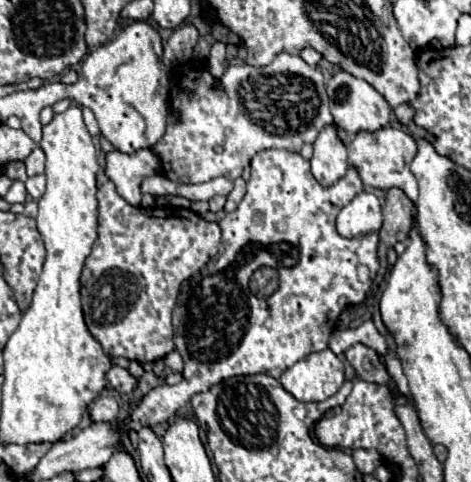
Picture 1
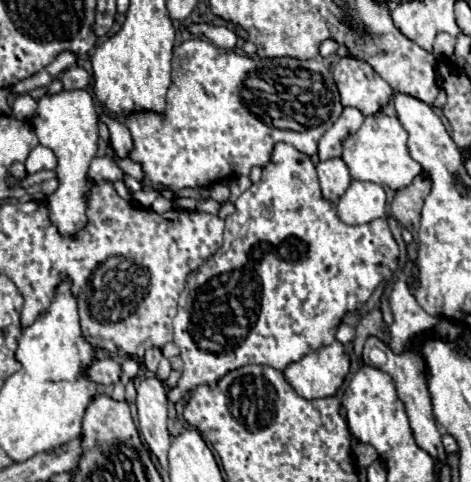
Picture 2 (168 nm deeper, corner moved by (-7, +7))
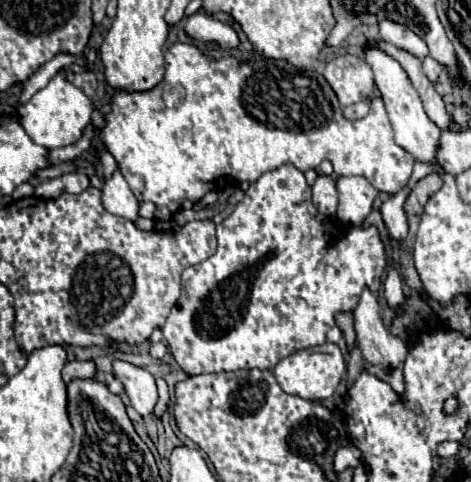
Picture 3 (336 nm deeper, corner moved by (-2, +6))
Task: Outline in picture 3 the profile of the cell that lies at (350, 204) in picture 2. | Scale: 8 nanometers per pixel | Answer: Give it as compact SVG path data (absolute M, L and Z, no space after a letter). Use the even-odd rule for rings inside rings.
M337 177L337 191L337 219L349 225L361 225L367 219L379 193L365 177Z

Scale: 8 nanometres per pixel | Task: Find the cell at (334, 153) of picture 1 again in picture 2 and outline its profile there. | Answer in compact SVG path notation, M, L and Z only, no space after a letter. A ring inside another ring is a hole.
M342 158L326 160L318 164L318 180L322 188L322 196L330 202L338 202L340 196L346 192L348 184L352 182L348 166Z

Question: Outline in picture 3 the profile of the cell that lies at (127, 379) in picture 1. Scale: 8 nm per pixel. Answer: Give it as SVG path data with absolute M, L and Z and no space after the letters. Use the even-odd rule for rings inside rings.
M69 361L63 367L63 381L73 379L93 379L97 375L97 365L93 361Z

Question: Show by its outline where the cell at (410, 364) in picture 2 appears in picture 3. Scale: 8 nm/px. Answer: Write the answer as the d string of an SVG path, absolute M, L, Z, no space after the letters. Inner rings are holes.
M369 289L363 291L361 301L359 301L359 305L355 307L353 313L355 313L357 343L359 343L359 347L363 351L363 359L365 359L367 371L371 371L373 375L377 375L381 381L389 383L395 393L403 395L403 389L405 389L405 381L403 381L403 361L405 361L405 357L409 353L407 345L399 337L393 337L385 329L385 325L383 325L383 321L379 317L379 303L377 303L375 295Z

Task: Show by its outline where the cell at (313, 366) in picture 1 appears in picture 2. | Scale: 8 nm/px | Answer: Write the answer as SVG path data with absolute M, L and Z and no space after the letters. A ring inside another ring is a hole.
M340 342L310 352L284 370L294 392L306 400L334 396L350 370L350 358Z

